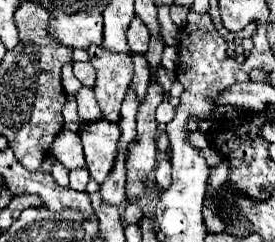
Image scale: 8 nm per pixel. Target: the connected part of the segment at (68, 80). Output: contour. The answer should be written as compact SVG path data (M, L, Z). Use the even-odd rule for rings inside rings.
M65 65L65 67L63 67L63 87L65 87L65 91L67 91L69 95L75 95L75 93L83 87L81 81L73 75L71 65Z

